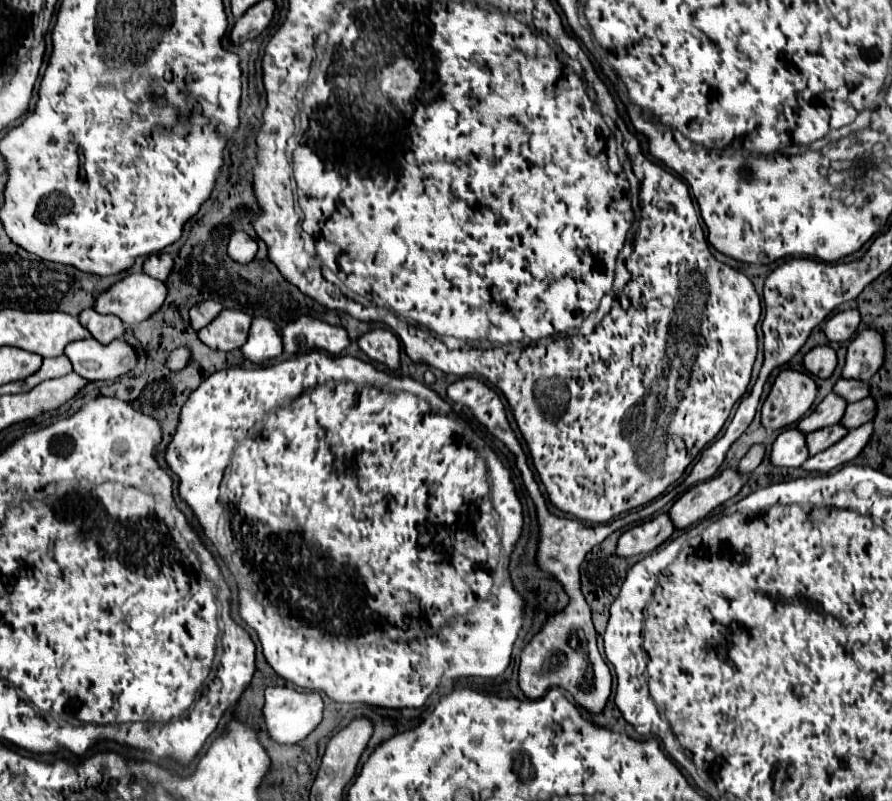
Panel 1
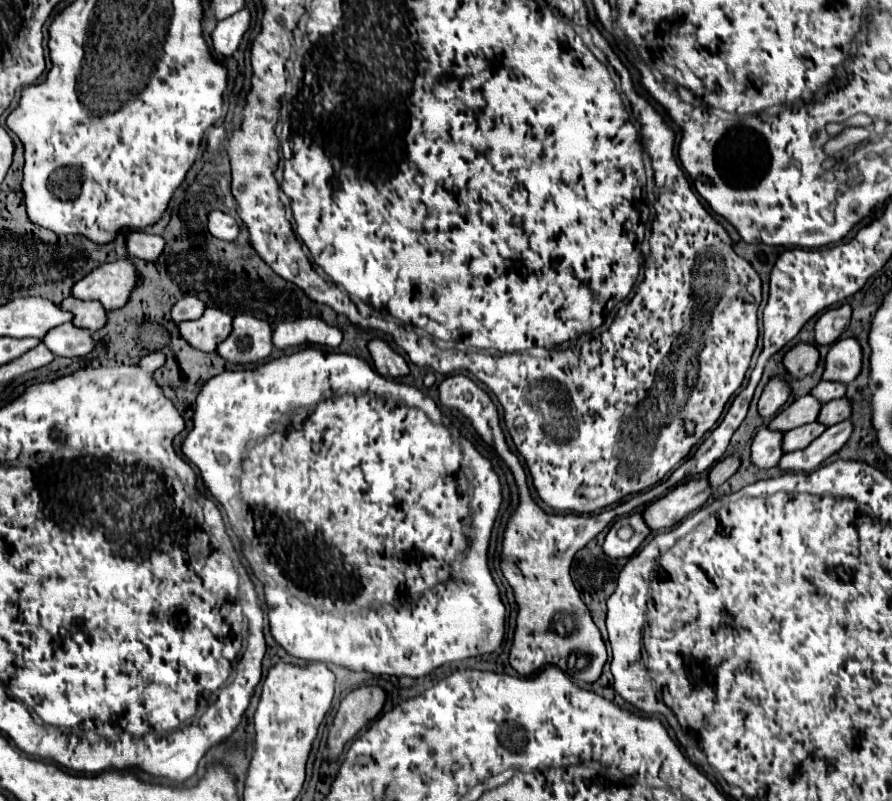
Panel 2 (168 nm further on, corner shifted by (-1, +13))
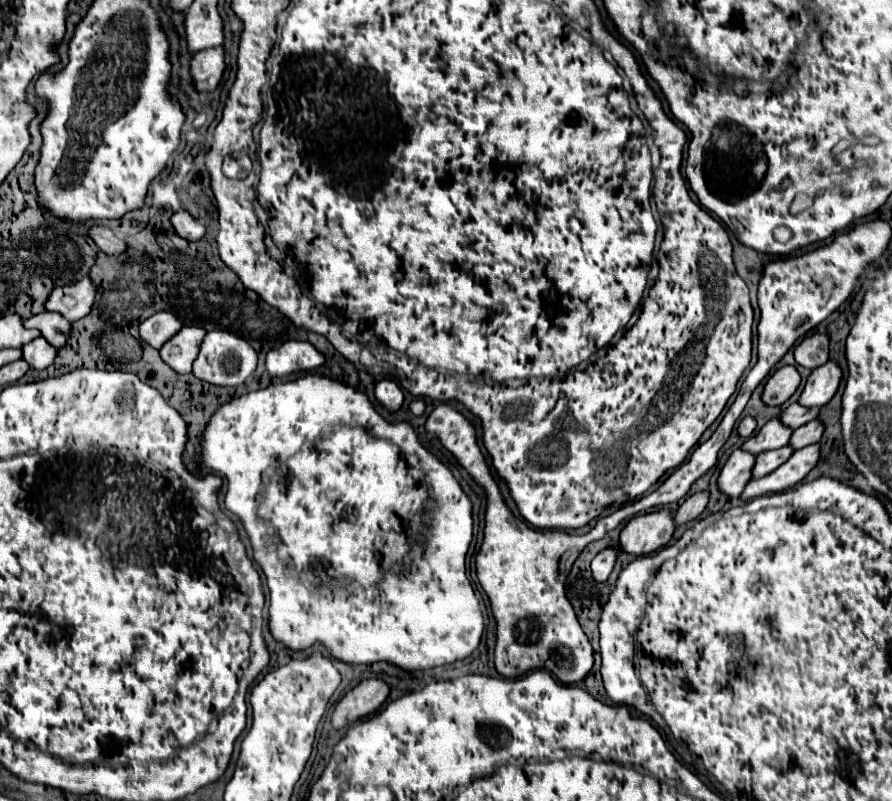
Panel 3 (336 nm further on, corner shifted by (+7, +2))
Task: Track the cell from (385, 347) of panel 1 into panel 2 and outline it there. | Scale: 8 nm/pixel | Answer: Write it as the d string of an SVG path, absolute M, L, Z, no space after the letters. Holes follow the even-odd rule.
M374 338L368 344L368 350L372 354L374 368L378 370L378 374L382 374L386 378L404 378L408 374L406 360L398 352L394 352L384 340Z

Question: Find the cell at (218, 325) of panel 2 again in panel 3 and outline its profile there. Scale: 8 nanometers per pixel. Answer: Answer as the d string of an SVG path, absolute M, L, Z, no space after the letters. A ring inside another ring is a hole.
M182 327L182 331L168 339L168 343L164 343L164 347L160 349L162 359L176 373L190 373L204 335L206 331L202 327Z

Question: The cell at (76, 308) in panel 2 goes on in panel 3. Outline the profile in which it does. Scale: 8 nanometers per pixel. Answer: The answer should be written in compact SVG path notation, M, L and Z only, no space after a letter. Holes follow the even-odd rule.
M44 311L40 315L34 315L34 317L26 319L24 327L26 329L38 329L42 333L42 337L48 339L48 343L52 343L58 349L66 345L68 337L72 333L70 321L64 319L62 315L52 313L52 311Z

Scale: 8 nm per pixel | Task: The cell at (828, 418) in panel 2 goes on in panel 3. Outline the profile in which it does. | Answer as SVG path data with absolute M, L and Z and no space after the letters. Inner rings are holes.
M814 419L814 421L794 429L794 433L790 437L790 445L794 449L802 449L806 445L818 443L822 439L822 433L824 433L824 423L820 423L820 419Z

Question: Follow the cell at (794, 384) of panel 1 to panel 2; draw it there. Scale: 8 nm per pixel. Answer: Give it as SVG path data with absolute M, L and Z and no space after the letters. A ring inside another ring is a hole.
M772 378L758 400L758 414L762 418L772 418L786 402L788 394L790 394L788 382L784 378Z

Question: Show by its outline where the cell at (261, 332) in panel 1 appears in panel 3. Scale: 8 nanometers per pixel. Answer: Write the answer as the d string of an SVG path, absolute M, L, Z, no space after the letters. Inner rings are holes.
M210 331L204 337L204 343L200 345L200 353L194 361L194 375L202 381L208 381L212 385L220 385L220 387L236 387L242 385L256 369L256 361L258 355L254 351L254 347L240 339L238 335L232 335L228 331Z

